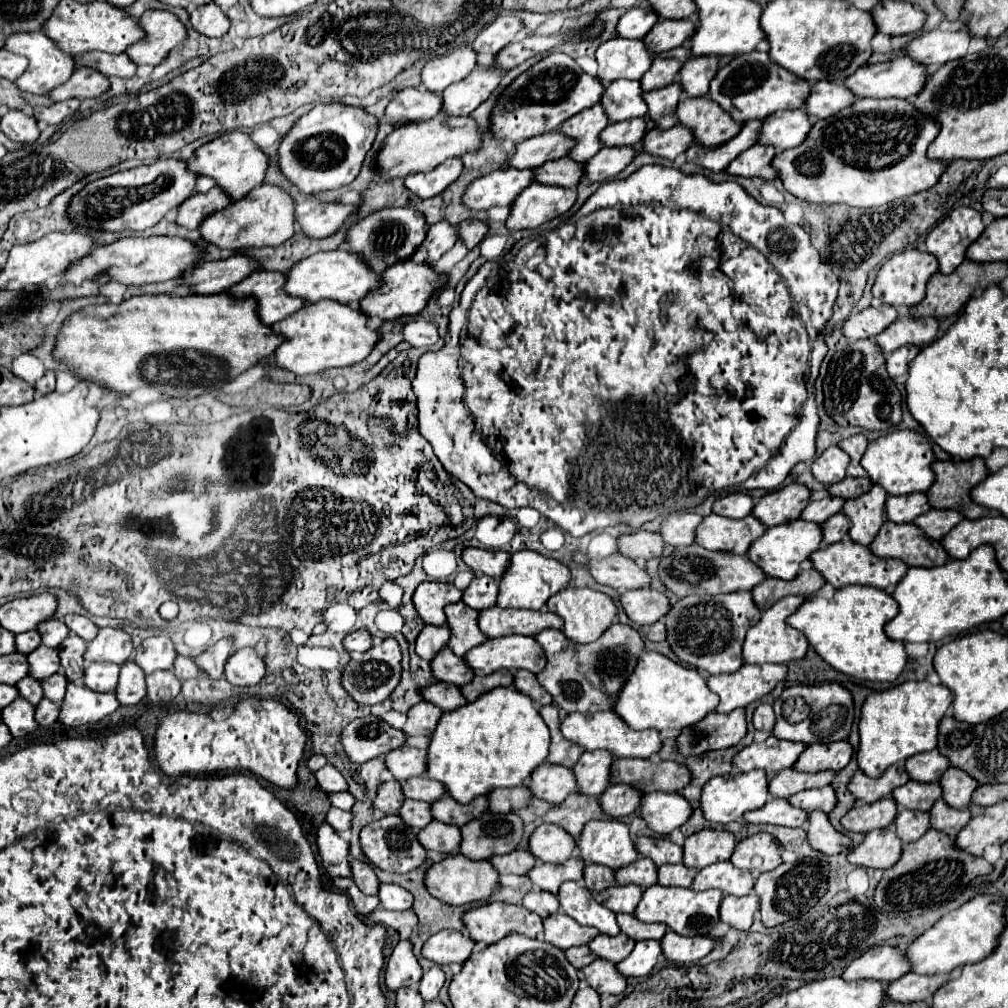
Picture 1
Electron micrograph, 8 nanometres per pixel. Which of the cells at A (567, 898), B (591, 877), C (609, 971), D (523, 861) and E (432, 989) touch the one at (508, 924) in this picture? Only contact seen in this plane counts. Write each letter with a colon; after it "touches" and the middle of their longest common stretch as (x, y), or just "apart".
A: apart
B: apart
C: apart
D: apart
E: apart

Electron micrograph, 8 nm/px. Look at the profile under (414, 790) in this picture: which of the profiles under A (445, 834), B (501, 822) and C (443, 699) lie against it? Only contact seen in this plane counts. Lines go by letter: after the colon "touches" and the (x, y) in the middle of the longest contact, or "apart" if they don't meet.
A: apart
B: apart
C: apart

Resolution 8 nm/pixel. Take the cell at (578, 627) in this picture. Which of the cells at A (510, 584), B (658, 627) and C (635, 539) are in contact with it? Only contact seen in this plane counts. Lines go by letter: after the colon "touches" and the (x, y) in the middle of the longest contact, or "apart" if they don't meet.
A: touches (554, 594)
B: apart
C: apart

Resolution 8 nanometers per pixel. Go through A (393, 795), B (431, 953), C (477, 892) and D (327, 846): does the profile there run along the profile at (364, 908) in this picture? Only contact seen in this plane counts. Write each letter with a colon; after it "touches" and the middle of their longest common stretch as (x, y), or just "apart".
A: apart
B: apart
C: apart
D: touches (341, 877)

